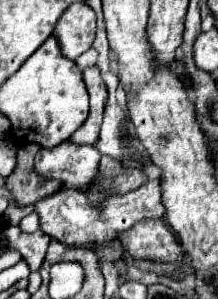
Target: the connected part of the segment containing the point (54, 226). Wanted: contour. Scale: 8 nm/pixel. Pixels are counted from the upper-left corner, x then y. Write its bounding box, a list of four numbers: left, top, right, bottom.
[35,179,165,247]

